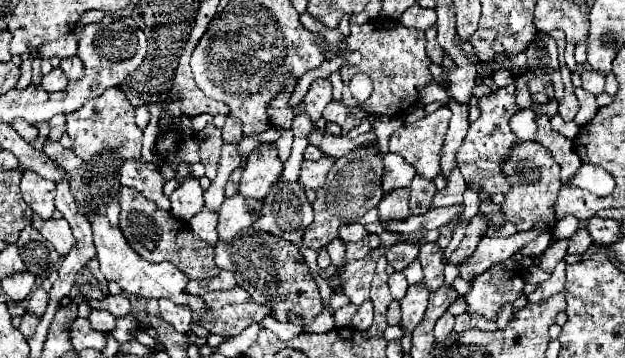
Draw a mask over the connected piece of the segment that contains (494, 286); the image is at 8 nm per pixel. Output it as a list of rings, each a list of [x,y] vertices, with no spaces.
[[[497,263],[473,279],[471,291],[463,299],[469,307],[469,313],[481,315],[489,321],[497,321],[499,309],[521,297],[523,287],[523,271],[511,271],[505,265]]]

